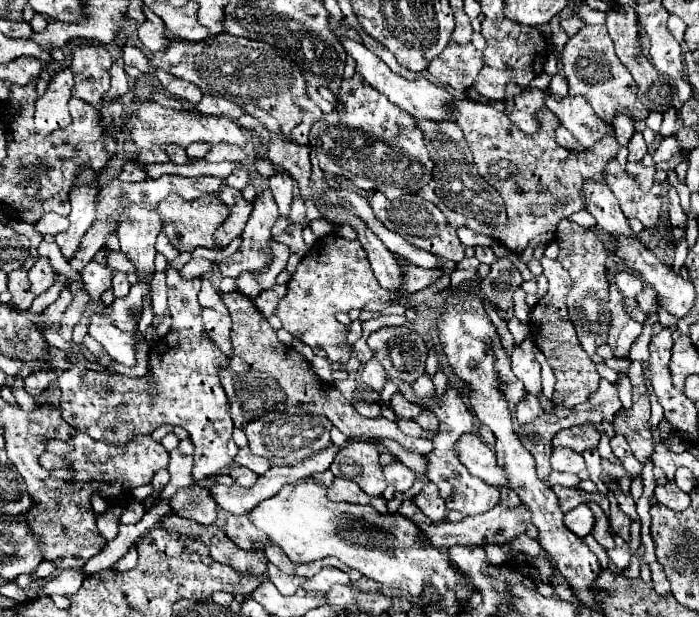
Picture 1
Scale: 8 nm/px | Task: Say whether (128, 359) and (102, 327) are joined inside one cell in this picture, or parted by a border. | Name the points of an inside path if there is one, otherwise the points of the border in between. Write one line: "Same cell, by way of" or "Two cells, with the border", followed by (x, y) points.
Same cell, by way of (115, 342)

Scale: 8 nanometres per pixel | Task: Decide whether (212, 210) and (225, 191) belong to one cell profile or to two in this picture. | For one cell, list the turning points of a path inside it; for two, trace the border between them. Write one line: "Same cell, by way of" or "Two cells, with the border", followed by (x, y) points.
Two cells, with the border (216, 197), (217, 200), (226, 202), (230, 208), (228, 220), (216, 234), (219, 247)

